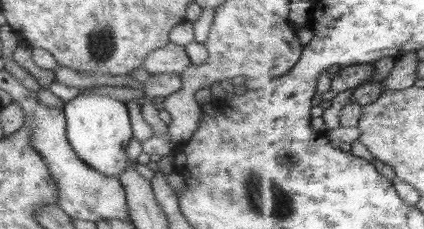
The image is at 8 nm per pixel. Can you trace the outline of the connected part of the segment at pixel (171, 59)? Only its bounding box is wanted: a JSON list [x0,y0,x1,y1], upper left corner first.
[142,41,191,75]

